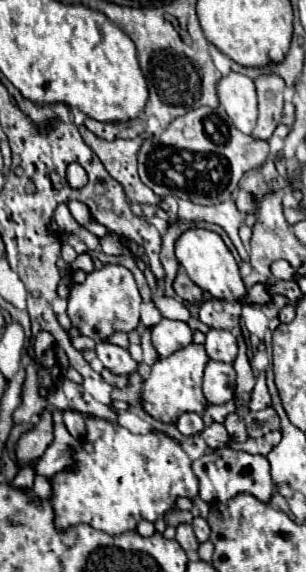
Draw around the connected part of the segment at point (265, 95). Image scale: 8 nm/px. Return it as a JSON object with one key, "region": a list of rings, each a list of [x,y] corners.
{"region":[[[262,75],[254,83],[258,91],[260,115],[258,115],[258,125],[252,131],[252,137],[258,141],[270,141],[282,119],[284,81],[276,75]]]}

